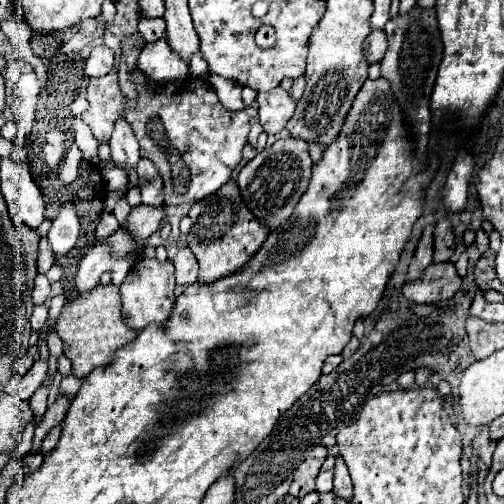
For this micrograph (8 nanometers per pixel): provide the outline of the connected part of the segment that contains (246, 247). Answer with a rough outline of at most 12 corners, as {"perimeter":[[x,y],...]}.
{"perimeter":[[236,182],[190,210],[198,282],[242,270],[268,236]]}

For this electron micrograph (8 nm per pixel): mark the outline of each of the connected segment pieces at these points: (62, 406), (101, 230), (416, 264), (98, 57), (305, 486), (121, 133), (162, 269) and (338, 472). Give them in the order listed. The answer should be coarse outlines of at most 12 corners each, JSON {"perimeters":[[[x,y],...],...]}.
{"perimeters":[[[64,396],[46,410],[34,438],[32,452],[40,448],[46,432],[60,426],[68,402]],[[112,212],[102,214],[95,236],[101,240],[118,229]],[[426,226],[406,274],[408,282],[418,280],[432,264],[432,232]],[[96,46],[85,61],[89,77],[105,76],[114,67],[114,52]],[[314,448],[298,466],[290,494],[300,498],[314,492],[318,468],[328,448]],[[124,116],[110,138],[112,160],[134,168],[140,158],[138,140]],[[136,260],[120,286],[124,322],[164,324],[170,260]],[[342,456],[334,464],[334,494],[350,500],[352,484]]]}

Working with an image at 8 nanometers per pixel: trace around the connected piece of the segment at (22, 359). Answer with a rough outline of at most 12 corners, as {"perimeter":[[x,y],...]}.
{"perimeter":[[28,354],[14,360],[12,372],[24,376],[34,360]]}

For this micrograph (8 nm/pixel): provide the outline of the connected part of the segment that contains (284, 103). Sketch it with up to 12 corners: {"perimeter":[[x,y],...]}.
{"perimeter":[[280,86],[258,92],[258,120],[268,136],[286,126],[296,106]]}

